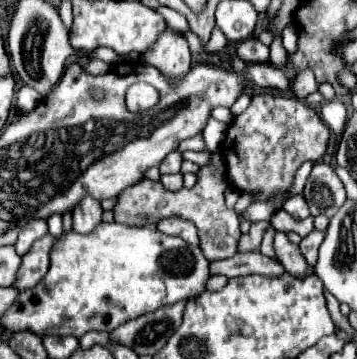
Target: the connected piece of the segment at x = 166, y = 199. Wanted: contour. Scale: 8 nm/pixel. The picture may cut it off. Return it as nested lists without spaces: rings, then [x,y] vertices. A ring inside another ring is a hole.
[[[211,154],[211,158],[215,158],[215,168],[201,166],[197,174],[197,184],[191,190],[183,188],[183,190],[171,192],[171,190],[165,190],[161,182],[151,182],[147,178],[135,186],[125,188],[117,196],[117,204],[113,208],[115,222],[125,224],[125,226],[155,226],[163,218],[171,218],[171,216],[185,218],[197,226],[199,240],[201,240],[201,252],[205,254],[207,260],[219,260],[219,258],[233,256],[237,252],[237,242],[241,238],[239,218],[237,218],[237,212],[229,210],[223,200],[223,194],[229,186],[225,160],[221,154]]]

